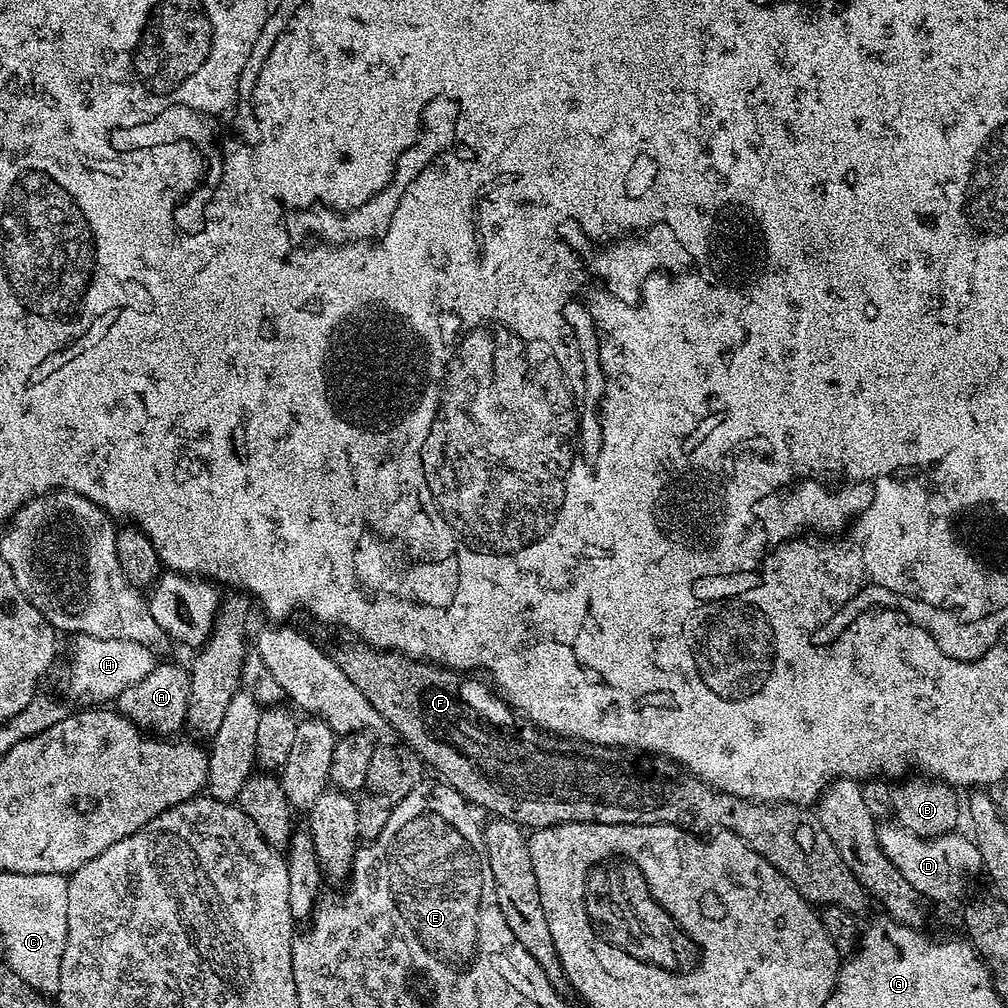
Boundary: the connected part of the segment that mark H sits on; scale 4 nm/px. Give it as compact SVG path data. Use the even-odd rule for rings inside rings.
M73 635L72 640L72 673L68 676L68 692L77 696L88 706L104 706L115 701L116 697L126 690L126 686L134 686L134 682L142 682L146 674L150 674L158 663L153 649L129 640L118 638L94 638L93 636Z

